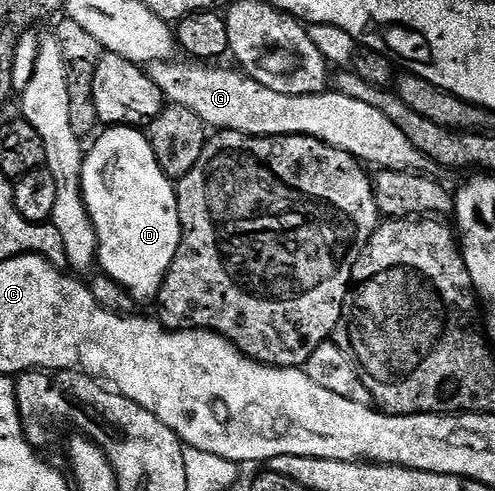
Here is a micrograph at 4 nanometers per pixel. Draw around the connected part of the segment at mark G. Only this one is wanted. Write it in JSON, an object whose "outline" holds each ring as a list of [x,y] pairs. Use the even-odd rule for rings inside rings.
{"outline":[[[179,60],[159,61],[150,66],[153,83],[157,83],[170,104],[189,107],[189,111],[193,111],[193,115],[201,118],[212,130],[254,137],[312,137],[353,155],[364,166],[376,165],[374,168],[379,171],[392,169],[405,173],[428,168],[427,156],[405,139],[405,131],[401,131],[389,115],[381,115],[377,107],[369,107],[369,103],[361,103],[361,99],[349,99],[349,95],[338,91],[296,97],[277,95],[277,91],[261,87],[261,83],[234,68],[215,69],[219,67]]]}

